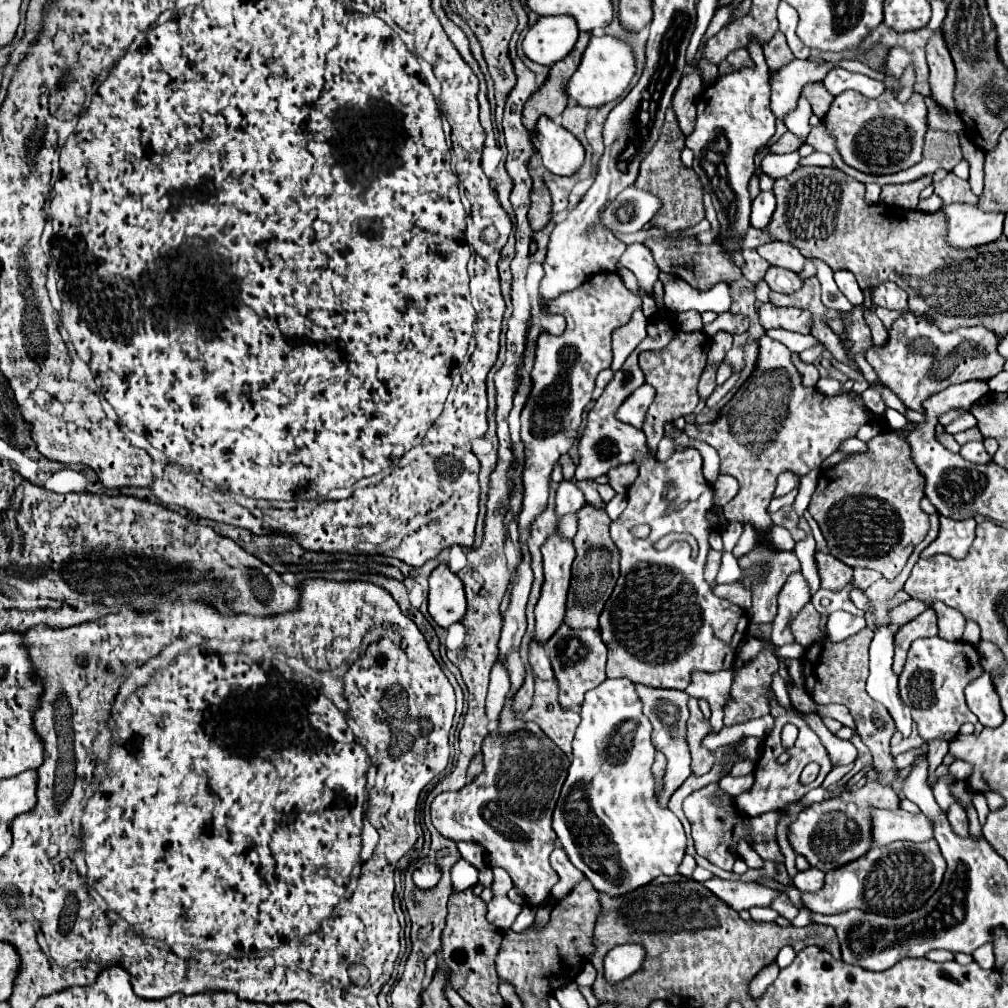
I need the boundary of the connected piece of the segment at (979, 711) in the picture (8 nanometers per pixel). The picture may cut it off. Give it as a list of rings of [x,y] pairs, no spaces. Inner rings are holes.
[[[989,674],[977,676],[965,688],[965,700],[969,710],[979,718],[983,726],[999,726],[1003,722],[1003,710],[999,706],[999,696],[993,688]]]

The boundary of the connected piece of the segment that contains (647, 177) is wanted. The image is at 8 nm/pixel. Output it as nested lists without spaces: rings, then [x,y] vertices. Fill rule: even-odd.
[[[669,108],[665,114],[665,124],[661,130],[661,136],[655,142],[655,146],[651,148],[651,152],[645,156],[645,160],[641,162],[639,178],[635,182],[637,188],[643,188],[647,192],[661,196],[661,200],[663,200],[661,212],[657,214],[657,220],[651,220],[651,224],[663,228],[667,234],[677,234],[685,228],[695,226],[697,222],[701,222],[705,218],[703,198],[701,198],[701,182],[699,182],[699,176],[695,174],[695,170],[689,170],[681,162],[683,146],[685,146],[685,136],[677,124],[673,108]]]

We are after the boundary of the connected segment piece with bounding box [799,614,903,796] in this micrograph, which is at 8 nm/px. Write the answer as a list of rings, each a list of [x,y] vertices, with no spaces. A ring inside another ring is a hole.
[[[827,614],[821,616],[819,628],[823,632],[823,638],[809,648],[805,648],[801,660],[803,676],[805,676],[805,690],[817,704],[843,704],[851,710],[851,716],[857,724],[857,732],[863,738],[863,742],[869,746],[873,754],[873,768],[879,772],[879,784],[893,786],[899,796],[903,796],[903,782],[897,776],[897,766],[893,762],[893,756],[889,752],[889,740],[895,734],[895,724],[887,712],[887,708],[879,702],[875,702],[865,692],[865,680],[869,676],[869,644],[873,638],[873,630],[861,630],[855,636],[843,640],[843,642],[831,642],[827,636]]]

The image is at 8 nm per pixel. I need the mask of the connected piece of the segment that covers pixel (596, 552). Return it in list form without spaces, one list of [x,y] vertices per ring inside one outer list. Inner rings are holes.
[[[585,506],[577,514],[579,514],[579,530],[573,538],[577,558],[573,562],[573,578],[569,586],[567,614],[563,622],[571,628],[599,628],[599,614],[619,578],[619,550],[609,536],[611,520],[605,510]]]

